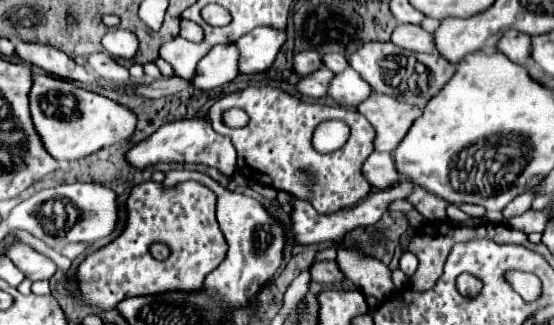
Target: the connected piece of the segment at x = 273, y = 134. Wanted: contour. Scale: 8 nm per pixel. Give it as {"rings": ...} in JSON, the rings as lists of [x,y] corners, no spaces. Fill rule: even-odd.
{"rings":[[[247,86],[219,98],[209,110],[209,120],[219,134],[231,138],[237,150],[237,168],[247,178],[261,174],[263,184],[307,200],[319,214],[349,208],[371,192],[371,184],[363,178],[361,166],[373,152],[373,126],[355,108],[309,104],[275,86]],[[231,108],[245,110],[249,116],[247,126],[229,128],[223,124],[223,112]],[[325,120],[343,120],[351,128],[349,140],[331,154],[319,154],[311,144],[315,128]]]}

